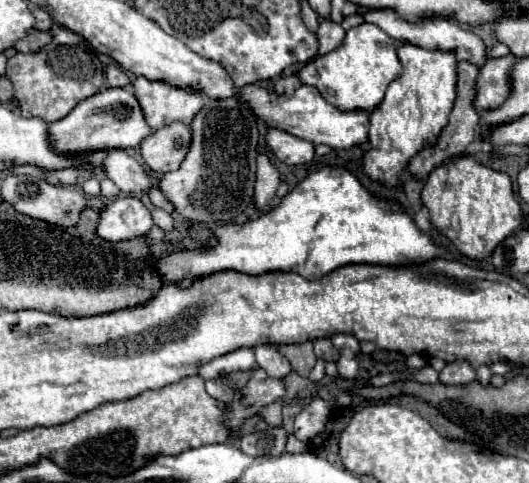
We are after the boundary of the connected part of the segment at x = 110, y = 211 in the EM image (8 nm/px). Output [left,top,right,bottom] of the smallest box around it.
[98,196,152,242]

